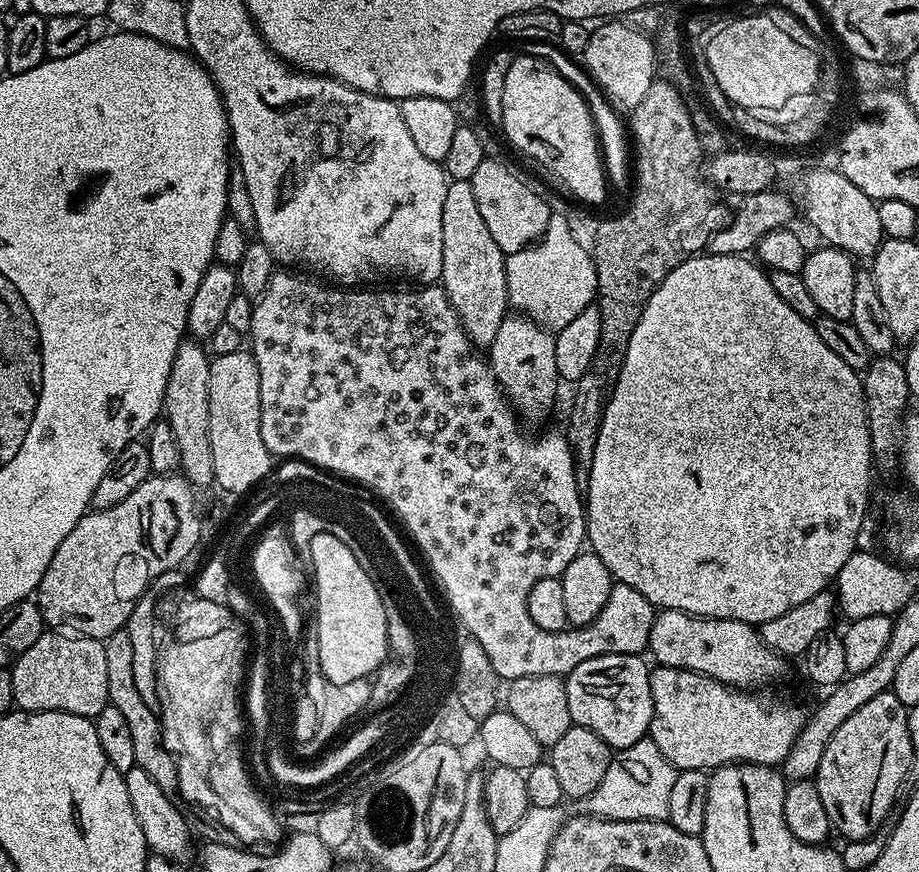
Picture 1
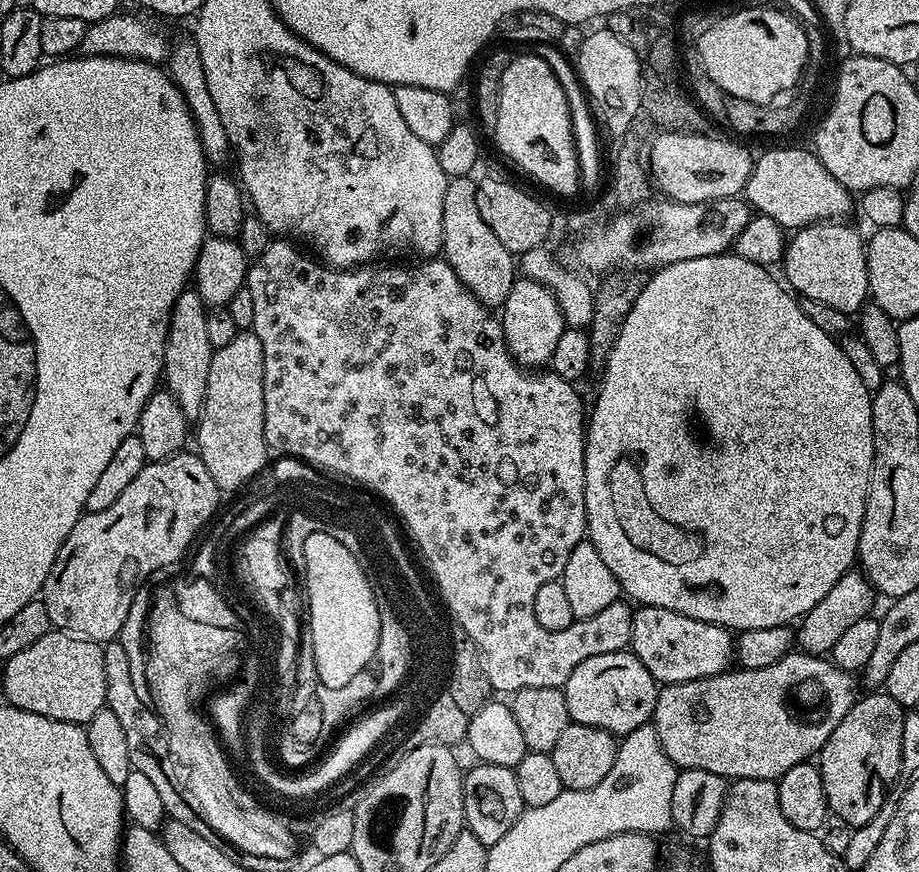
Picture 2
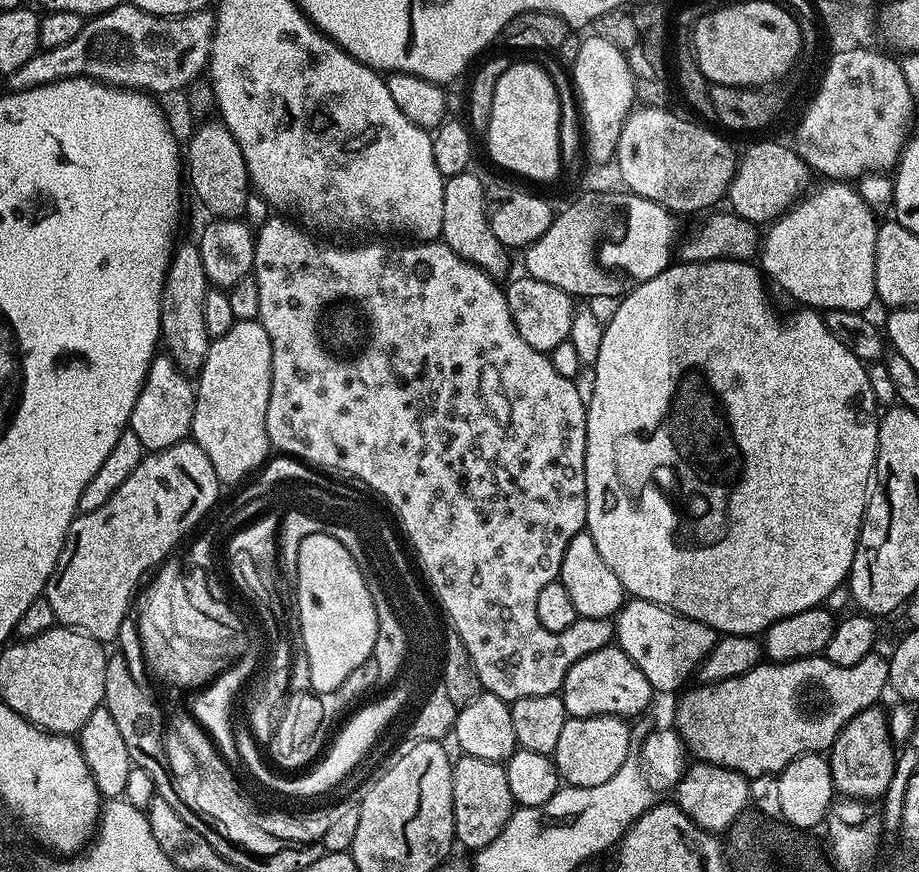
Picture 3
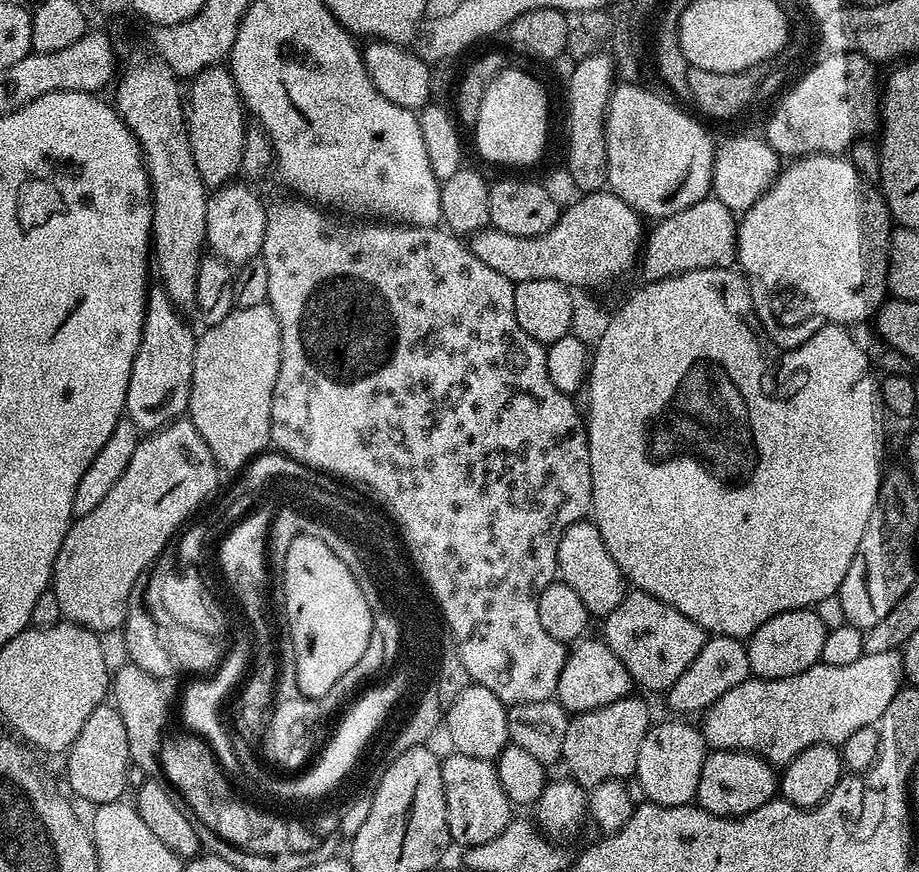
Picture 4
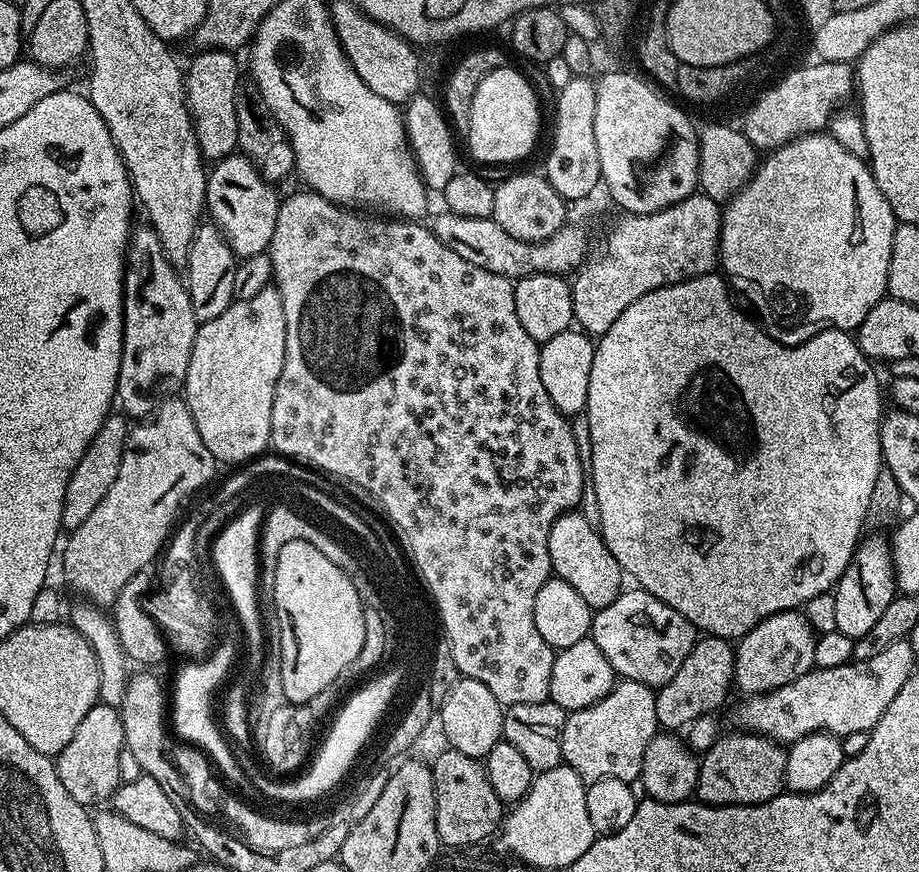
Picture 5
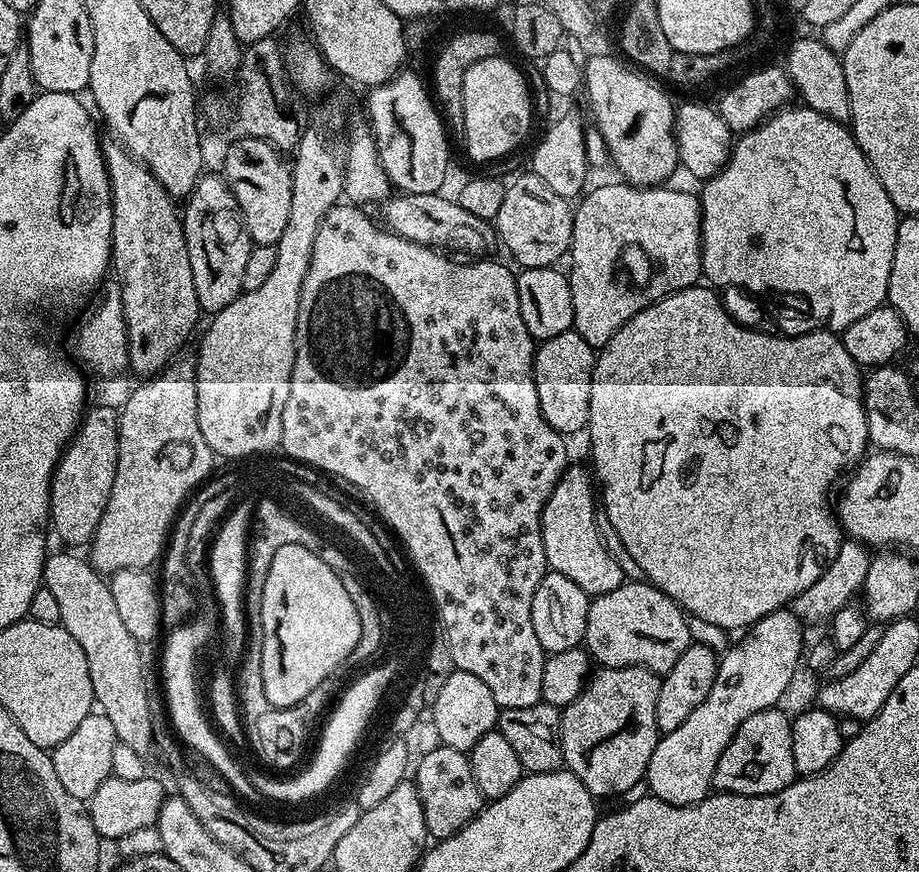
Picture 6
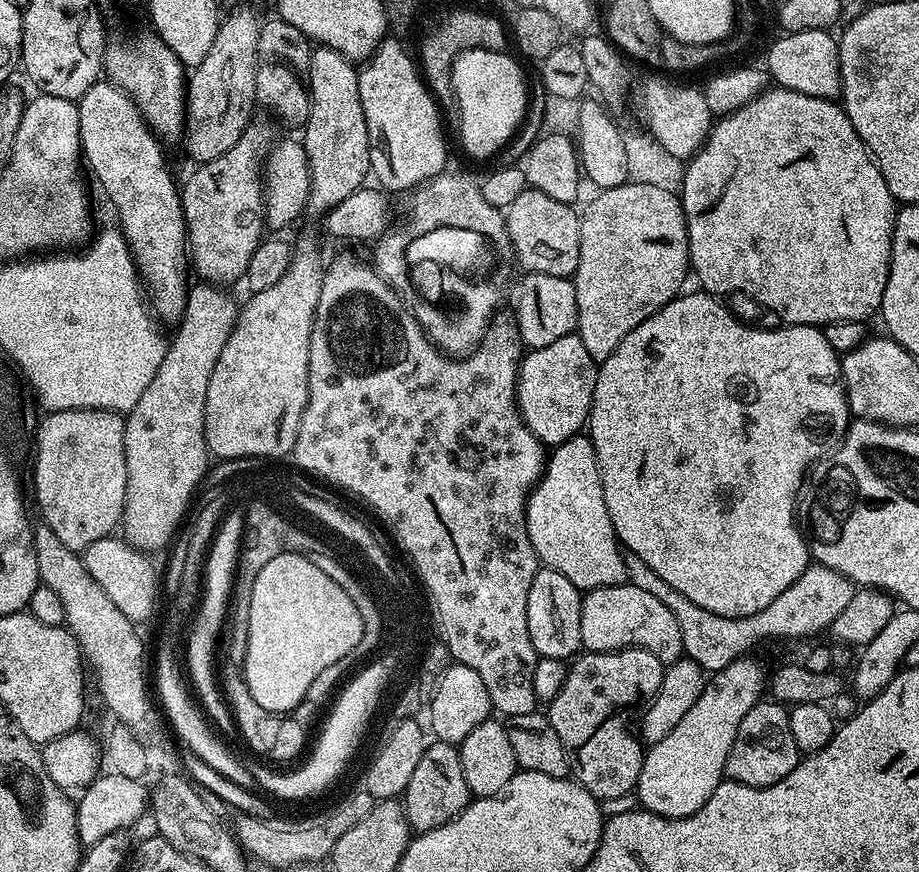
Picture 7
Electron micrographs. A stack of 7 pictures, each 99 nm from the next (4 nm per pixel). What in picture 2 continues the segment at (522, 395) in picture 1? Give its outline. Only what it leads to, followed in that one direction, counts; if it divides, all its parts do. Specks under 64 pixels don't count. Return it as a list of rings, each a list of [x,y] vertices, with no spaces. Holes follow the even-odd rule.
[[[531,278],[516,279],[499,317],[504,341],[517,364],[529,370],[543,369],[551,361],[566,327],[562,310],[548,286]]]

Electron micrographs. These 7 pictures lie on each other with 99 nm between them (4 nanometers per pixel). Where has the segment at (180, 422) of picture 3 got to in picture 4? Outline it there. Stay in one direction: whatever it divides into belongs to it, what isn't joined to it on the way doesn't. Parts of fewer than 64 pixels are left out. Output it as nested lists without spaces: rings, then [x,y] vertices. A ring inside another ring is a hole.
[[[163,287],[148,288],[142,342],[138,346],[138,354],[134,354],[124,403],[127,419],[134,421],[144,434],[159,432],[172,421],[181,419],[188,410],[194,370],[192,355],[196,352],[198,336],[180,316],[183,316],[181,309],[172,305]]]

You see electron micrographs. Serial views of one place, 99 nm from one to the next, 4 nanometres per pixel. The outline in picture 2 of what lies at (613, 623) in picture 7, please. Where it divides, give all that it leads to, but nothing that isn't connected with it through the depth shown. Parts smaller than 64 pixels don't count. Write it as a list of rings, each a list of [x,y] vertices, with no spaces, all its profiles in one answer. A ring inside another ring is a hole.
[[[640,606],[632,613],[630,651],[642,666],[646,666],[646,670],[650,670],[657,685],[706,680],[733,667],[734,636],[727,628],[698,618],[686,618],[686,614],[678,614],[674,610]]]

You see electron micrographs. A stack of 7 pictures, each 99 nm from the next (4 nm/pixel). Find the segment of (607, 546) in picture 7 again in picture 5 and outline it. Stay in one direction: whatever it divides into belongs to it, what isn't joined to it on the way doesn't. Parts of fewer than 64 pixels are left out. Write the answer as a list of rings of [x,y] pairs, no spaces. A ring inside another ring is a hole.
[[[581,511],[566,512],[557,518],[550,530],[548,549],[553,573],[559,579],[570,582],[570,586],[578,590],[582,602],[586,602],[594,610],[610,606],[610,602],[620,596],[626,584],[624,571],[618,566],[618,558],[610,554],[599,531],[586,522]]]

